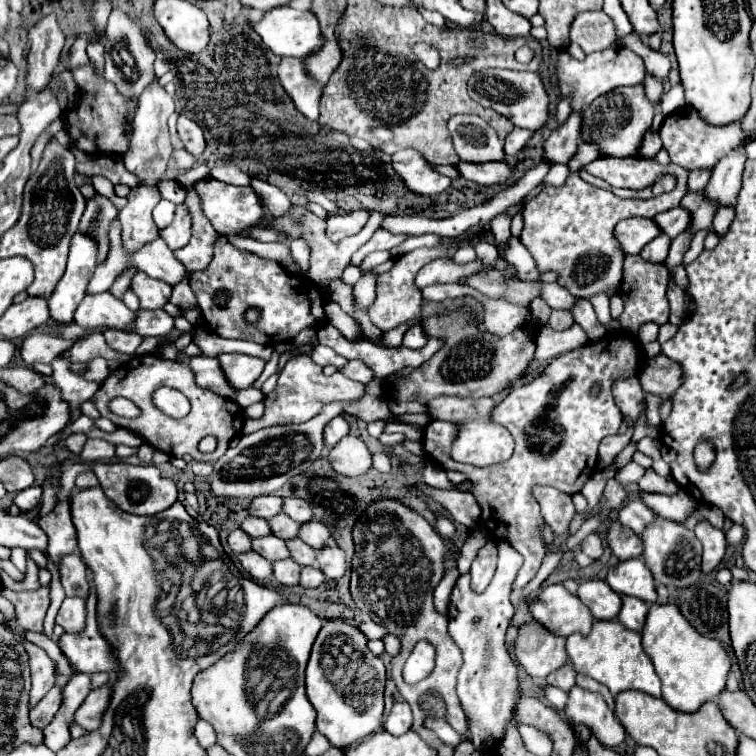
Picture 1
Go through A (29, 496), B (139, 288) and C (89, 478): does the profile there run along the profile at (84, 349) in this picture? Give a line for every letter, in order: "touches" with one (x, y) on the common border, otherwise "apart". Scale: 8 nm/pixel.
A: apart
B: apart
C: apart

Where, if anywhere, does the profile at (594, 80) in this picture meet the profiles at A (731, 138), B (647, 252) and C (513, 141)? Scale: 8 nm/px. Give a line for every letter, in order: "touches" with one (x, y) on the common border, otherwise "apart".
A: apart
B: apart
C: apart

